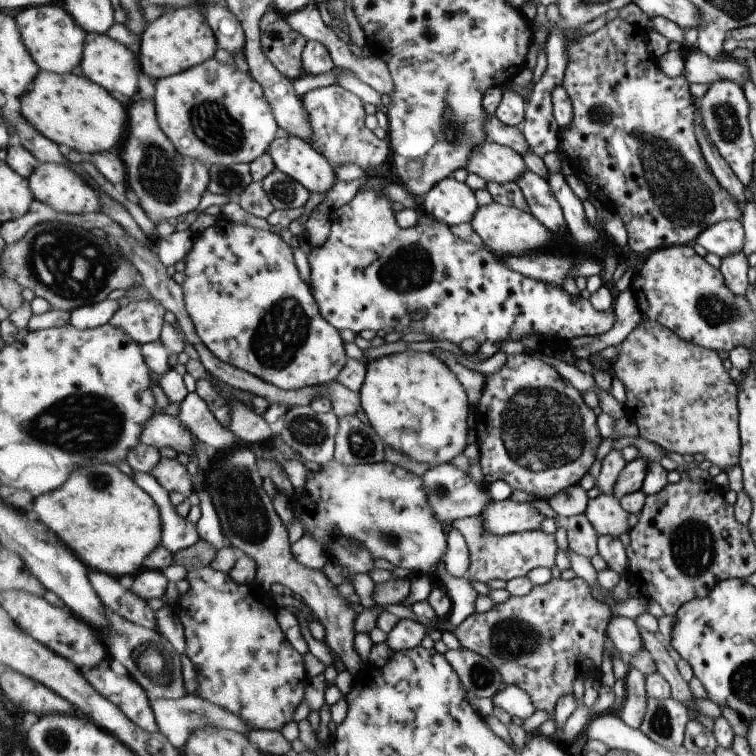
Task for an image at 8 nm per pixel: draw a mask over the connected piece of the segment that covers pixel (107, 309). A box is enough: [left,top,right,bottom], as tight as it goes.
[71,300,119,330]

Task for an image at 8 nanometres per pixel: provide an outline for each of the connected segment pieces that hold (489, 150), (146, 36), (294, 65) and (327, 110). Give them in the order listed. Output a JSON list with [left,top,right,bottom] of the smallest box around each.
[[467,140,528,183],[141,7,219,81],[261,9,308,81],[301,85,392,172]]

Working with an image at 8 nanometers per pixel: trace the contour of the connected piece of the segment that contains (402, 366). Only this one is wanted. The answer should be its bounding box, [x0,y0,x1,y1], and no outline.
[360,349,472,467]

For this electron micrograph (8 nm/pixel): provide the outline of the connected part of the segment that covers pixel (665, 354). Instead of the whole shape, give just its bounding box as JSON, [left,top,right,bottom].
[613,320,742,472]

